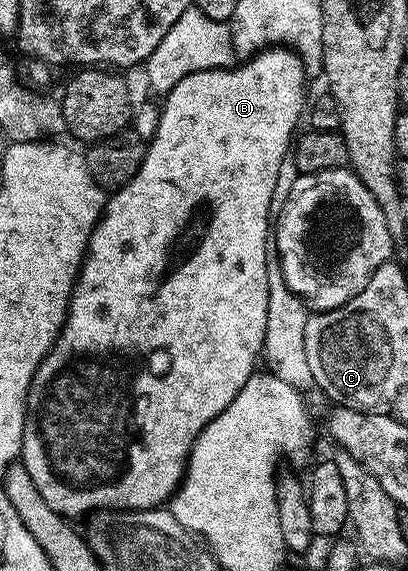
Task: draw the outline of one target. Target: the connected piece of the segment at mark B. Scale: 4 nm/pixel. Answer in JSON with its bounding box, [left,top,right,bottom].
[20,46,306,517]

